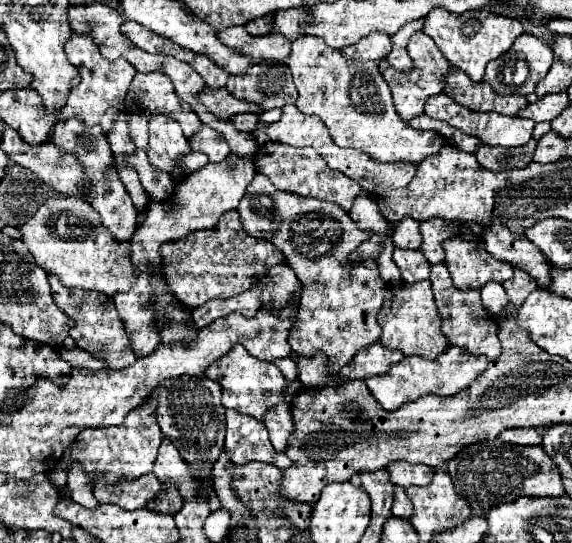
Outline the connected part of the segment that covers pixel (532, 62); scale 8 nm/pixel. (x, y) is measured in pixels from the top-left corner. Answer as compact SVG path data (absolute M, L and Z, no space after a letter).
M522 34L522 36L516 38L516 42L512 44L512 48L506 54L502 54L500 58L488 62L482 82L486 82L496 94L502 94L502 96L506 96L506 94L522 94L522 92L530 94L530 92L534 92L536 84L550 70L552 60L554 60L554 54L552 54L548 44L538 40L536 36Z

